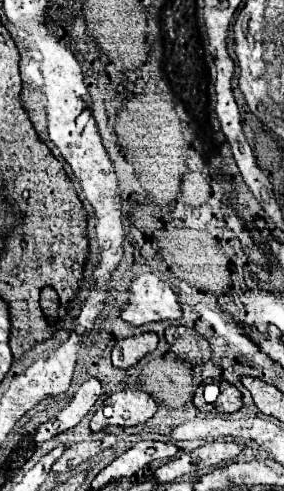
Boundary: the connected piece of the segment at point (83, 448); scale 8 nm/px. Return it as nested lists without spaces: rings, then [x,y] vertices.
[[[104,434],[104,438],[100,438],[100,440],[76,442],[76,444],[68,446],[68,448],[64,450],[64,454],[60,456],[60,460],[54,462],[52,470],[56,470],[56,472],[70,472],[70,470],[74,470],[80,462],[84,462],[84,460],[88,460],[88,458],[94,458],[100,450],[114,446],[116,440],[118,440],[116,434]]]

